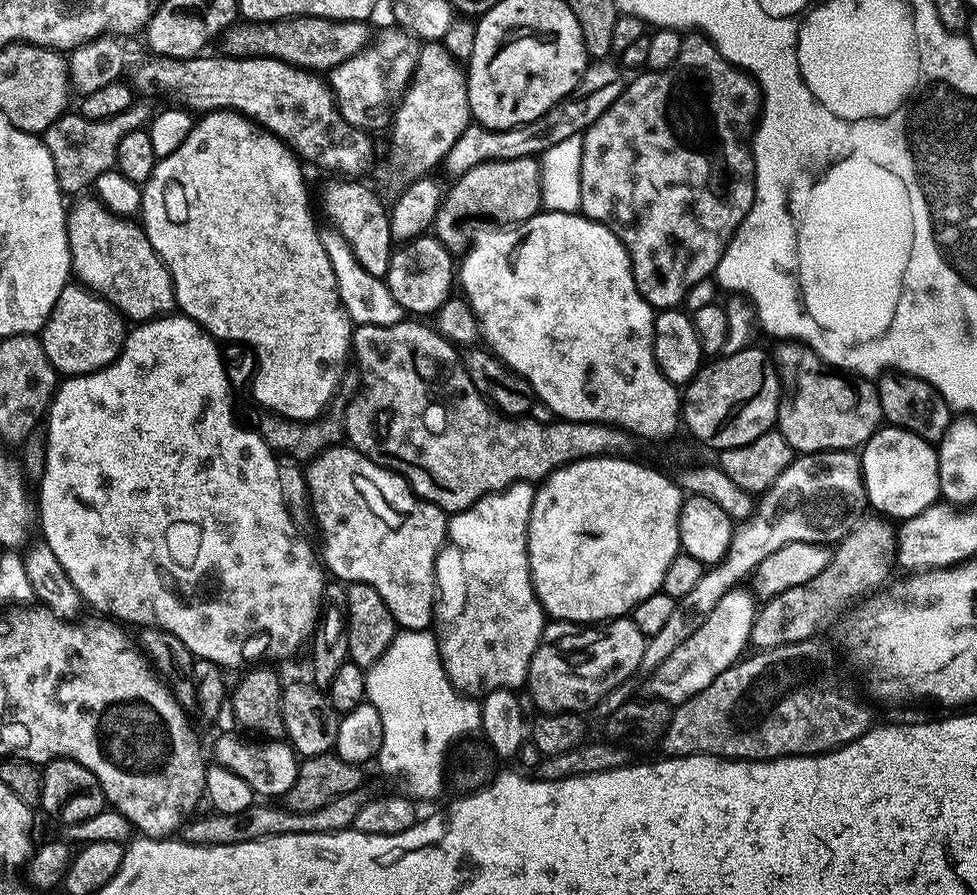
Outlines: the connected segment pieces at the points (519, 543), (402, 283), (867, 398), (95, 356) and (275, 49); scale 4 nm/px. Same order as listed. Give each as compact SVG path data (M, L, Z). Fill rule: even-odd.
M531 483L512 484L503 492L482 497L449 519L447 539L456 547L464 580L454 581L452 588L442 592L438 616L448 623L448 633L439 641L440 657L453 687L465 694L485 694L496 688L519 689L519 684L521 687L527 681L532 655L544 636L546 613L532 588L528 565L528 523L535 497L536 488Z
M425 234L409 240L403 246L397 247L390 258L386 283L394 302L403 308L405 313L416 318L434 314L443 309L452 288L454 292L454 260L453 253L444 247L442 241L435 235Z
M784 342L774 352L774 359L780 374L780 409L776 415L778 431L790 442L793 453L847 452L859 449L881 427L884 415L876 384L868 378L849 378L836 370L823 370L821 360L798 342Z
M70 282L58 294L50 318L38 333L40 345L46 350L46 358L55 366L57 373L65 377L85 376L112 364L124 349L126 335L125 317L121 316L108 301L88 291L79 283Z
M299 16L276 20L267 26L253 27L256 28L253 32L238 37L235 51L240 54L249 52L271 57L274 60L283 60L293 68L324 74L339 64L361 55L369 47L373 36L368 26L362 20L327 20L321 16Z

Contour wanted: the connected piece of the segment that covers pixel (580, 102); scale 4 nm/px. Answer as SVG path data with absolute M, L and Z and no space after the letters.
M612 62L589 63L572 95L550 106L550 110L534 118L534 122L519 124L516 128L484 128L481 124L469 123L468 128L458 134L458 142L450 146L443 165L452 171L453 177L457 177L466 170L474 170L474 166L482 162L539 157L546 150L550 150L550 146L558 146L558 142L563 142L565 138L583 134L591 124L598 122L601 114L624 92L625 73L615 63L608 63Z

